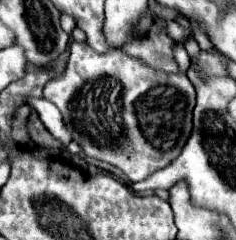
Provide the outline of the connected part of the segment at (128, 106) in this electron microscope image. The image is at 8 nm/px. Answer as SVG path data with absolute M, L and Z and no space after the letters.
M75 41L69 45L69 61L63 75L45 85L43 97L59 107L63 121L73 135L73 141L81 145L85 155L119 167L131 183L149 177L157 169L163 169L181 153L191 133L191 115L195 107L195 87L185 73L169 75L165 71L153 71L153 67L145 67L145 63L133 59L131 55L125 55L119 49L95 53L87 43Z

